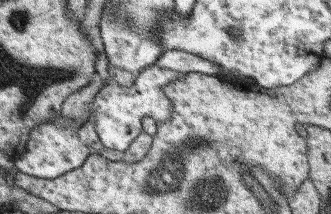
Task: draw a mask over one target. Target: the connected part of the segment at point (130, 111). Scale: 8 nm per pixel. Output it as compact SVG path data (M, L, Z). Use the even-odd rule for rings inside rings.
M155 63L137 74L136 82L130 86L123 86L112 80L105 83L89 104L89 114L93 112L95 130L102 144L111 150L126 152L132 146L133 141L145 131L145 118L153 118L157 122L171 120L174 104L163 88L177 79L182 79L185 75L185 72L169 70Z

